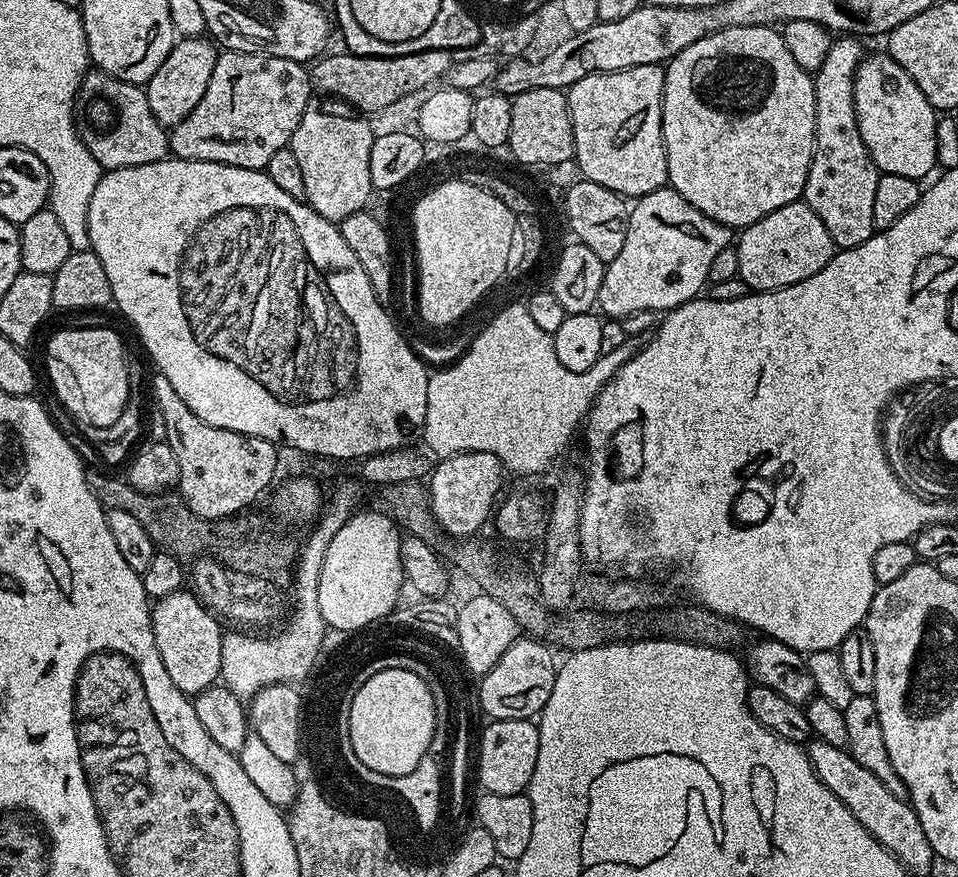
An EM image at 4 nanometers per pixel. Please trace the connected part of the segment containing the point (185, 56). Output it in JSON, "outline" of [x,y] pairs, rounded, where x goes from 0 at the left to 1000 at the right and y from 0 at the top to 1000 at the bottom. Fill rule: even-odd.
{"outline":[[[213,41],[185,44],[173,71],[165,75],[165,84],[161,84],[152,97],[157,125],[161,125],[161,135],[165,135],[171,147],[183,146],[207,116],[211,116],[211,107],[215,107],[215,98],[219,98],[219,84],[223,84],[227,63],[227,51]]]}

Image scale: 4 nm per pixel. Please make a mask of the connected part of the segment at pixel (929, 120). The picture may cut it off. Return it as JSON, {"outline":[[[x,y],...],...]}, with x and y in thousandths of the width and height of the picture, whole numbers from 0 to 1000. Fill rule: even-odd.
{"outline":[[[922,58],[903,63],[899,68],[894,88],[891,89],[891,121],[894,122],[894,133],[896,135],[896,148],[900,153],[900,162],[904,162],[904,171],[908,171],[908,180],[914,186],[915,192],[922,198],[942,198],[942,203],[950,203],[951,205],[963,206],[963,201],[968,198],[972,192],[978,190],[977,186],[977,139],[979,129],[976,123],[971,121],[971,116],[967,116],[967,107],[962,107],[962,103],[958,103],[958,94],[954,94],[954,89],[950,89],[950,84],[946,84],[946,80],[942,80],[942,75],[937,75],[937,71],[932,64],[924,62]]]}

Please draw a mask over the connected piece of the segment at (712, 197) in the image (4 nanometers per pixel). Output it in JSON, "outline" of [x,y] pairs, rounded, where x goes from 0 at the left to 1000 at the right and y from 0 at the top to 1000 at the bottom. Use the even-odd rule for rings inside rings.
{"outline":[[[800,27],[787,30],[766,30],[756,32],[752,36],[741,39],[737,43],[729,43],[724,52],[716,52],[704,67],[696,70],[693,78],[693,124],[691,125],[691,153],[693,154],[693,170],[697,181],[697,210],[720,235],[733,239],[737,249],[745,249],[745,253],[756,255],[765,262],[782,260],[791,249],[800,249],[808,239],[820,235],[825,230],[836,227],[839,222],[841,203],[846,198],[848,177],[852,165],[852,149],[850,148],[850,98],[849,88],[820,57],[817,40],[809,31]]]}

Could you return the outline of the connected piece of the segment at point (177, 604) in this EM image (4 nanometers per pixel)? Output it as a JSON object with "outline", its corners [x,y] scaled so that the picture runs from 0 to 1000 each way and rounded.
{"outline":[[[196,673],[173,677],[169,683],[158,690],[157,697],[161,732],[165,737],[165,746],[169,750],[169,755],[173,759],[173,769],[177,769],[182,782],[186,782],[186,787],[190,787],[197,796],[203,796],[208,789],[218,784],[220,780],[227,779],[230,775],[234,725],[232,719],[230,721],[231,708],[218,694],[214,693],[213,688],[209,685],[209,681]]]}

